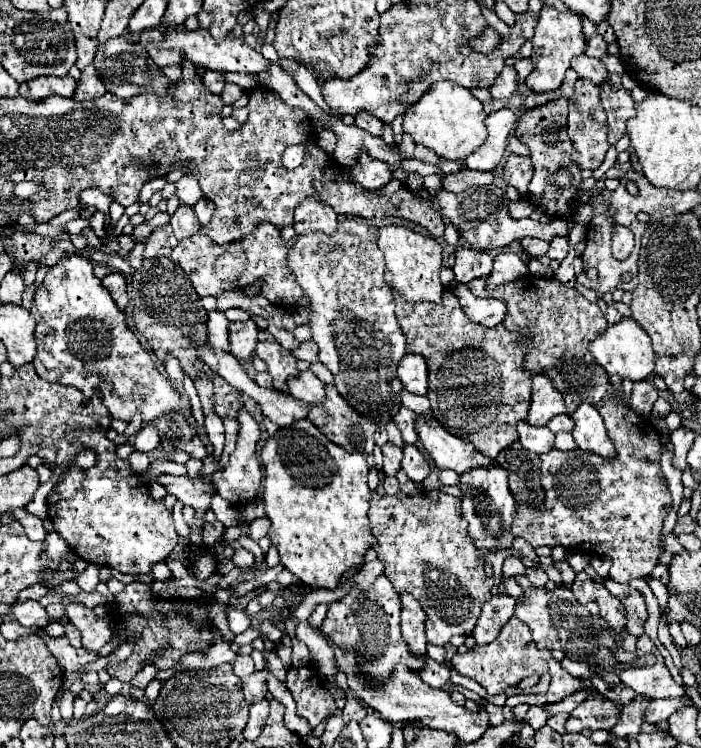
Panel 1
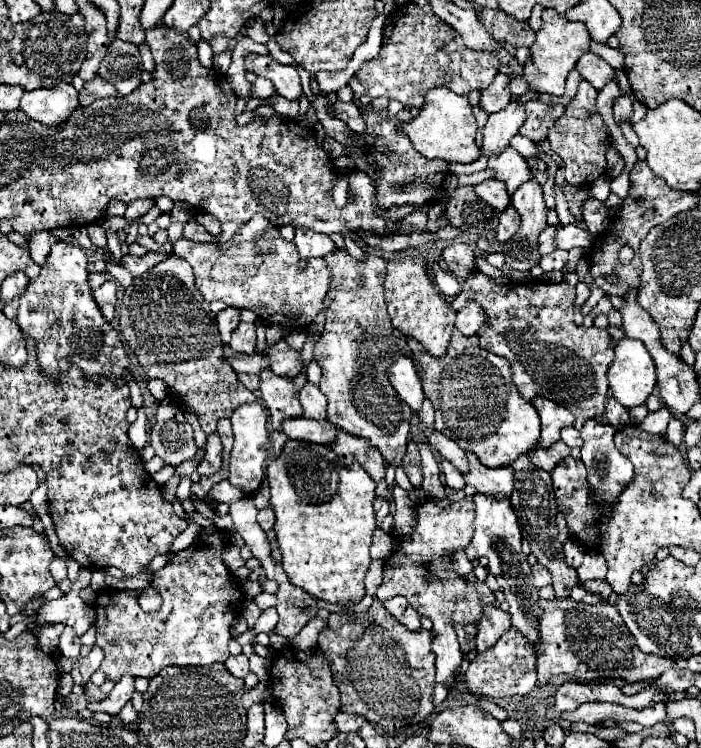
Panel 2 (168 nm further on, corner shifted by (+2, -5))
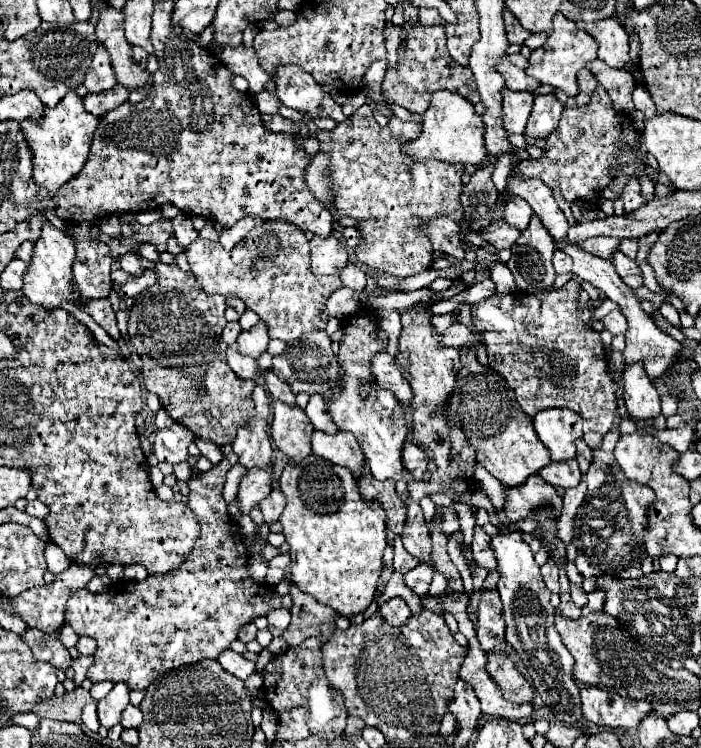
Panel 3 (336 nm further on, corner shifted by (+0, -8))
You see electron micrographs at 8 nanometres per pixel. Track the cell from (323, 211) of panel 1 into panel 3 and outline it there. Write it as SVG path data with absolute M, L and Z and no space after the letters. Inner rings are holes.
M335 236L311 238L311 270L315 274L339 274L349 262L347 250Z

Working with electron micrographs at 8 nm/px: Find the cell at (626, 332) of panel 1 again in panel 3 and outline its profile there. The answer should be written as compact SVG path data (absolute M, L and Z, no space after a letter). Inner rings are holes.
M627 364L623 372L625 392L623 400L627 406L627 412L635 418L647 420L661 412L661 398L657 394L655 384L649 380L643 364Z

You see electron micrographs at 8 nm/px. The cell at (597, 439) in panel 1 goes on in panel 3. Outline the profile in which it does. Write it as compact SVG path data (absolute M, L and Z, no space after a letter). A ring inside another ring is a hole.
M609 430L603 436L601 448L593 450L593 460L587 480L587 494L583 504L575 516L575 532L573 544L577 548L577 568L581 576L619 576L619 578L641 578L641 562L645 558L645 550L637 548L643 544L643 528L645 528L645 512L655 498L649 486L637 484L629 480L623 468L617 464L613 456L613 448L619 440L617 430Z

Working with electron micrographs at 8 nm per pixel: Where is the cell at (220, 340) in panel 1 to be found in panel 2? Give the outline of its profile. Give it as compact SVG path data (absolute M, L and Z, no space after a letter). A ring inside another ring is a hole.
M225 345L223 349L225 349L225 355L227 355L229 363L239 373L255 373L255 375L259 375L263 369L269 369L269 361L261 353L243 355L243 353L235 353L233 349L229 349L229 345Z

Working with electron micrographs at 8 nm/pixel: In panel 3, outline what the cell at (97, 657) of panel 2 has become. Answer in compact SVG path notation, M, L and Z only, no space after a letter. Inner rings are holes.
M88 703L85 708L83 708L81 718L87 730L91 730L91 732L97 732L97 730L99 730L96 703Z

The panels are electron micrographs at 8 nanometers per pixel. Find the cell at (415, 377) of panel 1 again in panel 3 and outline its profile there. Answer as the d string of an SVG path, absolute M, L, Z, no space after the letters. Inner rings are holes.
M379 352L373 358L373 376L381 388L391 390L401 404L409 404L413 400L413 390L409 388L409 382L401 376L401 368L397 366L395 358L387 352Z

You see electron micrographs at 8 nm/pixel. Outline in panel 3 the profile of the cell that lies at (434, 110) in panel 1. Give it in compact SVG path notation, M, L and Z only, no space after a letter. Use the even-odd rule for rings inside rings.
M435 92L431 98L429 110L423 114L421 134L411 142L399 142L401 150L407 152L407 156L413 156L417 160L435 158L449 164L481 164L487 158L487 150L483 146L483 120L475 112L473 104L457 94L451 92Z

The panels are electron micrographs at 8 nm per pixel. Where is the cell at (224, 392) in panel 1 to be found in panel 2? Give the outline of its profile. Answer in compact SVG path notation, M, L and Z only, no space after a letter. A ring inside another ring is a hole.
M177 255L167 257L163 263L155 265L155 267L149 269L145 275L133 279L133 283L123 291L123 299L121 299L121 305L119 305L119 335L121 335L121 341L123 341L123 343L131 349L131 353L137 357L137 361L139 361L139 365L143 367L145 375L147 375L149 379L161 379L161 381L165 381L165 383L167 383L167 391L169 391L167 395L169 395L173 401L177 401L179 409L197 415L197 419L199 419L201 429L205 431L205 435L215 433L215 429L217 429L217 421L223 419L223 417L229 419L231 413L233 413L233 409L237 409L239 405L257 401L257 395L241 385L241 381L237 379L237 371L229 365L229 361L227 361L227 357L225 357L225 353L223 353L223 341L219 341L219 331L217 331L217 323L215 323L215 313L209 309L209 305L205 303L205 299L201 297L201 293L195 289L195 275L193 275L191 265L189 265L187 261L181 261Z

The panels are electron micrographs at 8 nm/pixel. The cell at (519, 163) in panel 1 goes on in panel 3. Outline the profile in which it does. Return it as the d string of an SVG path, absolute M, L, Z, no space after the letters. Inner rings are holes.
M533 214L529 228L521 232L519 240L511 248L513 256L507 262L507 268L515 274L519 290L537 290L545 288L557 276L551 264L555 252L553 238L541 226L541 220Z

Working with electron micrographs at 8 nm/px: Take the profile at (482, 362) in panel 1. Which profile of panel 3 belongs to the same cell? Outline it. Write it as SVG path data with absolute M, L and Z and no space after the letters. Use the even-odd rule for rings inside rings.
M467 346L459 348L459 356L461 368L457 372L457 388L443 406L445 422L465 432L469 444L477 450L477 462L483 464L489 474L503 486L519 486L527 476L537 474L551 462L549 452L545 452L545 444L537 440L531 416L525 416L525 412L517 408L517 400L505 378L489 366L479 364L477 356Z

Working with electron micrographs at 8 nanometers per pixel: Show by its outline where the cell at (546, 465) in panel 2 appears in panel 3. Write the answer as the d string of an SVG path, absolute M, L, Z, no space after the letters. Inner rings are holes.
M565 460L565 462L549 462L545 468L541 468L539 476L553 484L555 488L571 488L577 486L581 480L581 472L577 466L577 460Z

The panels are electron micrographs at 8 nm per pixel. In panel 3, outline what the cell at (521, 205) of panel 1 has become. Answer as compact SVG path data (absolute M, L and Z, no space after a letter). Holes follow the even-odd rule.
M493 222L491 226L487 226L485 230L481 230L481 236L485 242L489 242L491 246L495 246L497 250L503 248L511 248L511 244L519 238L521 232L517 232L517 228L511 228L505 222Z

